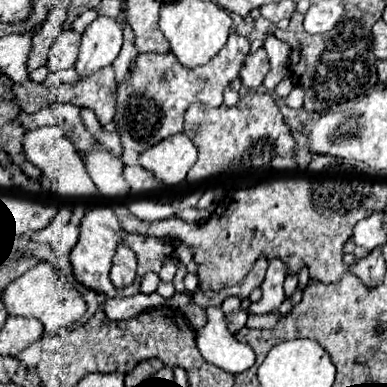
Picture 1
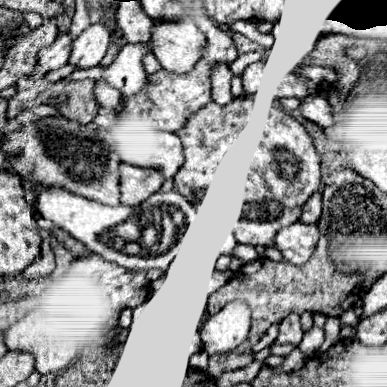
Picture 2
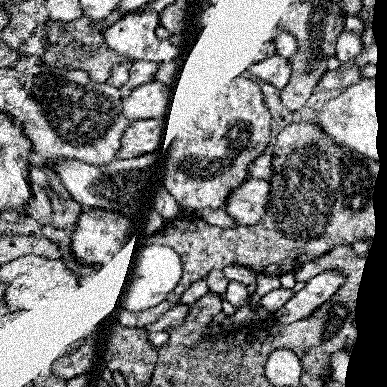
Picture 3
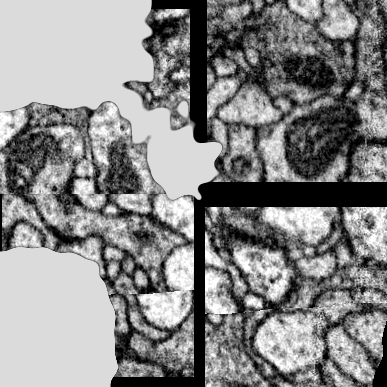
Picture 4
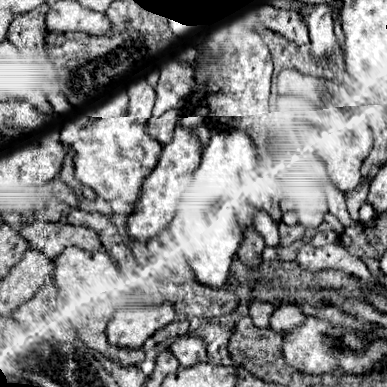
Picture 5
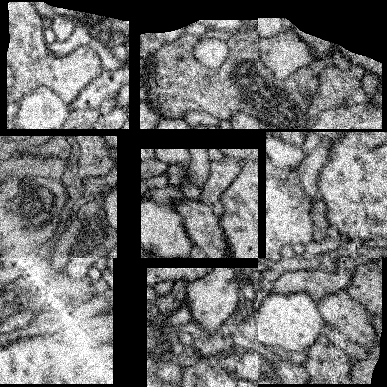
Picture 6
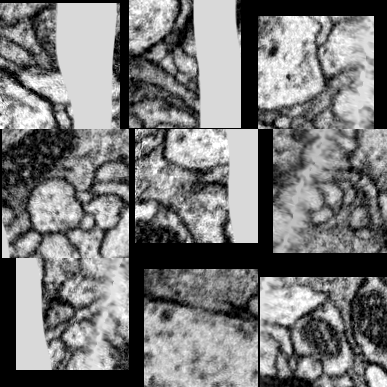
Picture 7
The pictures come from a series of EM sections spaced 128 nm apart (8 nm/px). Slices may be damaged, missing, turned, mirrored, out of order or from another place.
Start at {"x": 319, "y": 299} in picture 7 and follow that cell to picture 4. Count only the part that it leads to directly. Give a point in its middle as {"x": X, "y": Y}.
{"x": 172, "y": 207}

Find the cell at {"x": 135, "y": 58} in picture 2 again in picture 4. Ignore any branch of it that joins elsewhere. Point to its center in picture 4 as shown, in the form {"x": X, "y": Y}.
{"x": 223, "y": 66}

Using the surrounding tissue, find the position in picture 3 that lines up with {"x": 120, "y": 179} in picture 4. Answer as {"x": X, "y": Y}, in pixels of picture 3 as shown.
{"x": 235, "y": 165}

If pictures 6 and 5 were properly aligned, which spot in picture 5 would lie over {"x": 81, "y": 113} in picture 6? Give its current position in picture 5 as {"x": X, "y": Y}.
{"x": 283, "y": 45}

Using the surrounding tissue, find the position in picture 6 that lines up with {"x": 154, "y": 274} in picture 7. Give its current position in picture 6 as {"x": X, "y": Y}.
{"x": 151, "y": 320}

